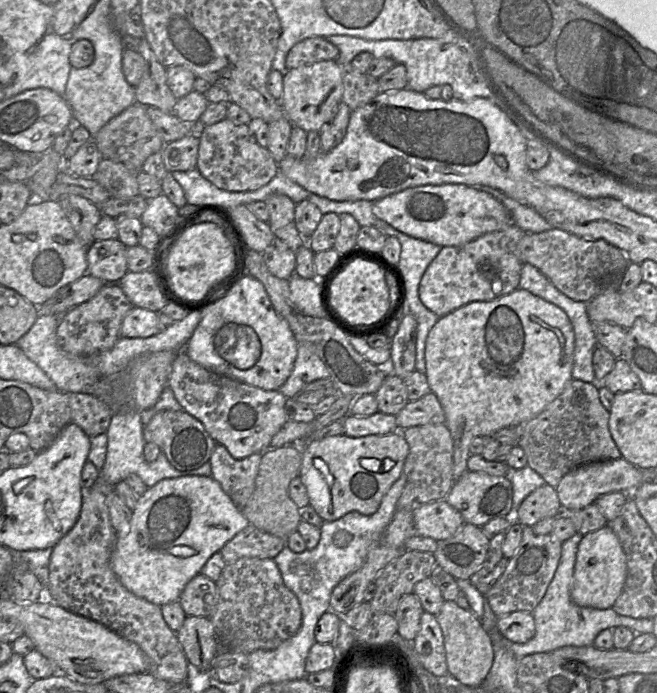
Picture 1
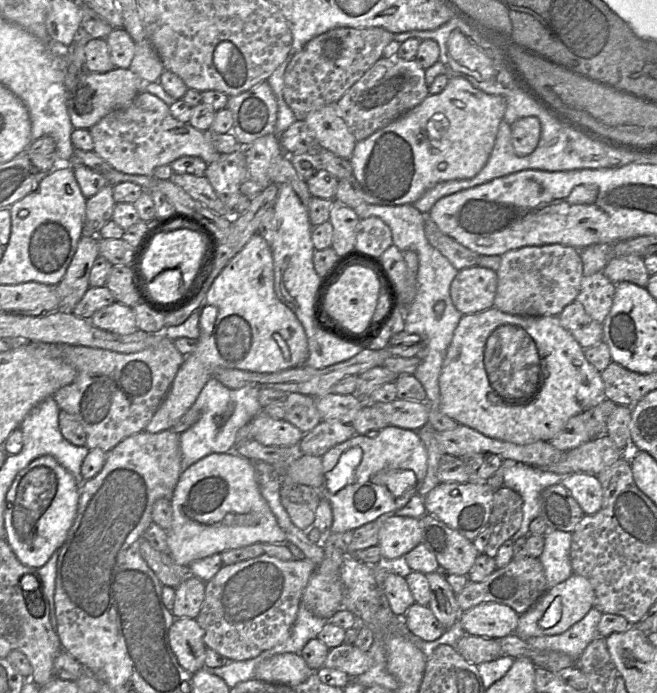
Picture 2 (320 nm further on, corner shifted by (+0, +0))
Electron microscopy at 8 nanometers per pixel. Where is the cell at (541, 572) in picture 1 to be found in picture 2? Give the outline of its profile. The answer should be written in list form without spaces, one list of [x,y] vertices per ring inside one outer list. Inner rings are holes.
[[[527,556],[512,559],[503,568],[497,568],[482,582],[468,581],[463,590],[456,595],[462,611],[484,602],[496,602],[507,605],[519,615],[526,612],[548,590],[544,568],[539,558]]]

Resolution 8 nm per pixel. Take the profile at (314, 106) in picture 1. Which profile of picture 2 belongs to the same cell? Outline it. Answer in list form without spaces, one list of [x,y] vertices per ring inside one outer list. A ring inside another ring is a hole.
[[[327,105],[313,111],[303,121],[319,147],[350,160],[357,141],[337,114],[335,105]]]

